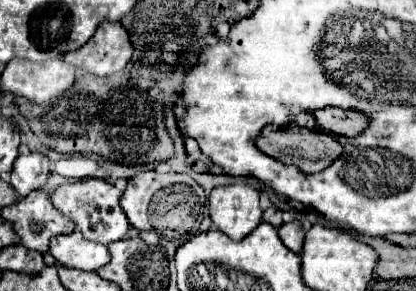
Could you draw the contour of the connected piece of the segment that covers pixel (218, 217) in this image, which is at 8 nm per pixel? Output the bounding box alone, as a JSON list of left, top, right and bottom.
[208,184,262,240]

